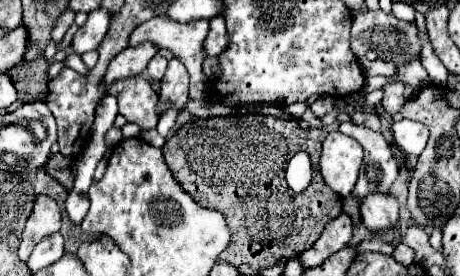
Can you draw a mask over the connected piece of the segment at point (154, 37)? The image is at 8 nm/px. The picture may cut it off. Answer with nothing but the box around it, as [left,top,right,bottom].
[129,16,209,100]

